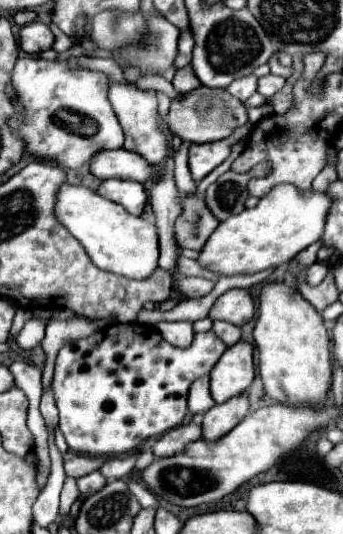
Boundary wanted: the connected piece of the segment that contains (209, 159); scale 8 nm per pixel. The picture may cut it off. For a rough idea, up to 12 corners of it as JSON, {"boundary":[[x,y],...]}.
{"boundary":[[252,122],[226,140],[190,144],[188,166],[200,182],[228,158],[232,144],[248,136]]}

